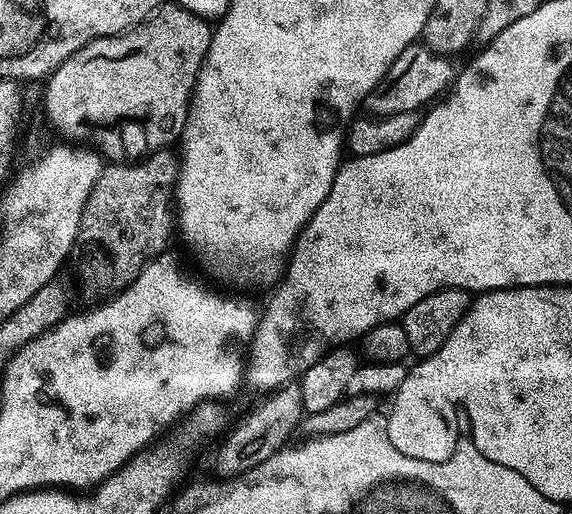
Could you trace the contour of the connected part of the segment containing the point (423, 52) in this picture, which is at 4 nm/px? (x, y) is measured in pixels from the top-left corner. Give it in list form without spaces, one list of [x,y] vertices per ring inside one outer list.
[[[423,43],[406,47],[406,51],[402,51],[402,55],[394,59],[390,71],[386,71],[386,75],[376,84],[374,91],[370,91],[366,102],[366,109],[372,112],[369,114],[389,117],[399,113],[414,113],[435,102],[454,81],[454,68],[452,69],[448,61],[451,60],[447,56],[435,53]]]

